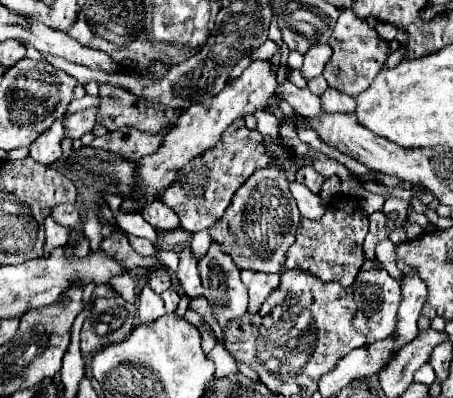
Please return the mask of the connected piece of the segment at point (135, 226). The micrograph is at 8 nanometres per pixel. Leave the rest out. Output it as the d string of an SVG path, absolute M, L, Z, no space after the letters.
M106 194L104 195L104 198L109 204L118 226L120 226L124 232L135 237L149 239L153 243L157 253L162 252L162 250L157 246L158 232L153 229L145 219L143 219L140 212L132 213L122 211L120 209L120 204L123 199L119 195Z

